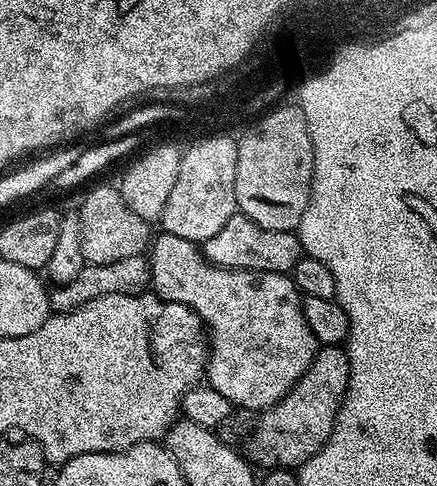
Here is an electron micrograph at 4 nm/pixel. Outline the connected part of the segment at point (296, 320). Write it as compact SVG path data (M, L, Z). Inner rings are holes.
M169 232L151 241L150 263L151 291L163 301L178 302L194 310L204 323L210 337L207 383L237 409L263 410L274 407L296 385L298 378L306 374L310 362L314 362L318 345L314 334L310 334L310 326L306 326L302 293L291 275L214 266L191 240L178 238Z

